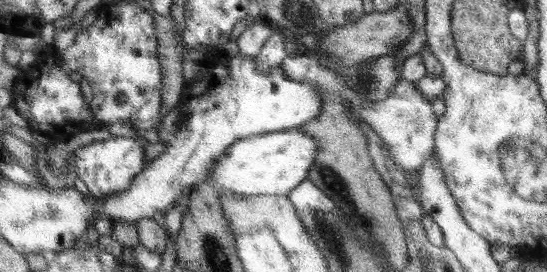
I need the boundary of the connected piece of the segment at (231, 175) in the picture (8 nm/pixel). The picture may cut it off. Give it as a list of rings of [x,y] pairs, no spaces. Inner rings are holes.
[[[289,127],[283,131],[261,133],[259,135],[249,135],[245,139],[233,143],[223,157],[211,167],[209,183],[219,191],[229,191],[233,194],[243,196],[258,195],[289,195],[292,189],[295,189],[302,181],[307,179],[309,169],[315,163],[317,155],[317,142],[311,138],[307,132],[299,128]]]

